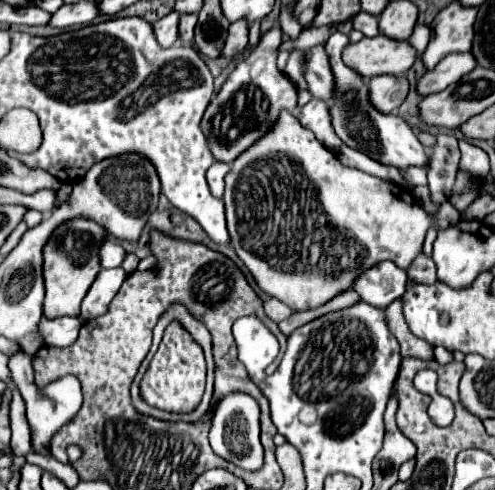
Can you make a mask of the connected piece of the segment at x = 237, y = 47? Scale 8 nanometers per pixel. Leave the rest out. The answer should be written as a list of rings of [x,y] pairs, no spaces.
[[[246,20],[234,22],[228,28],[228,36],[226,36],[226,42],[224,42],[224,50],[222,50],[220,56],[222,58],[234,58],[246,46],[248,46],[248,24],[246,24]]]

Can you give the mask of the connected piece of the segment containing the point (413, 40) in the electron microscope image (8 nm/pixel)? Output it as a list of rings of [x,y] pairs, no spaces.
[[[418,24],[418,26],[414,28],[414,34],[410,36],[408,42],[414,46],[414,50],[416,50],[418,54],[422,54],[422,52],[426,50],[426,46],[428,46],[428,40],[430,40],[430,28]]]

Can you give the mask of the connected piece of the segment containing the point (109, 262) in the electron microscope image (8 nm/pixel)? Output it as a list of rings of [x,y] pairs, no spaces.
[[[106,236],[106,242],[102,242],[102,252],[100,252],[100,262],[102,268],[118,268],[124,260],[124,248],[112,238]]]

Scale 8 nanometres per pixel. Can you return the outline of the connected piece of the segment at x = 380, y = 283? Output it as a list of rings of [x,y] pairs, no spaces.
[[[386,260],[364,272],[356,280],[354,290],[366,304],[386,308],[390,306],[390,302],[398,300],[406,292],[406,284],[406,270],[400,270],[394,262]]]

